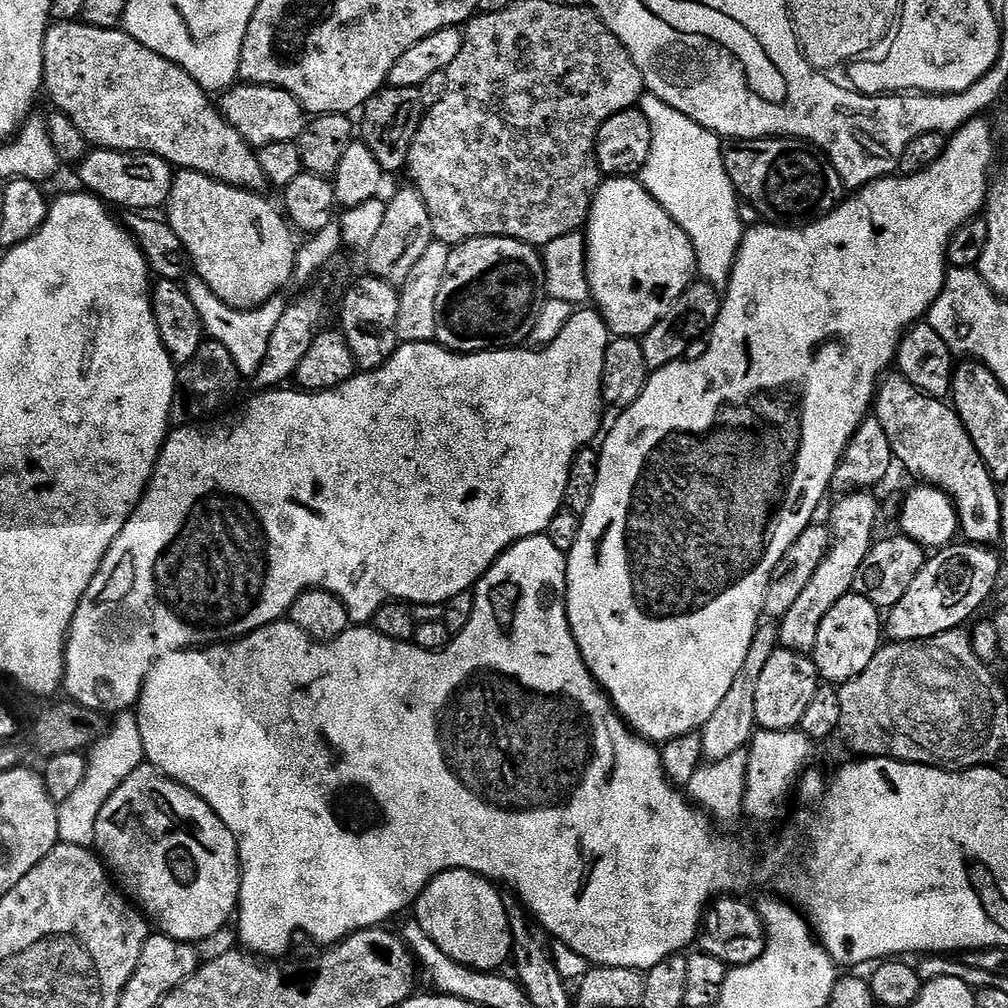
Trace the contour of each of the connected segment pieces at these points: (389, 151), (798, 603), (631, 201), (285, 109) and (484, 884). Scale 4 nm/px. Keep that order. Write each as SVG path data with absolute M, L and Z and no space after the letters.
M385 86L364 104L358 116L358 136L370 146L370 154L378 158L378 166L382 166L385 174L392 174L405 167L410 154L410 146L418 134L420 124L424 120L426 103L420 97L420 88L393 88Z
M871 491L849 492L841 495L840 500L832 508L832 548L822 558L822 566L810 578L806 590L798 594L798 599L794 601L794 606L786 610L784 616L778 620L778 644L779 647L791 652L802 652L811 654L814 650L814 642L818 638L818 626L822 626L822 618L830 614L830 609L834 607L834 602L852 591L854 586L854 574L858 574L858 566L866 558L866 554L872 548L874 535L872 531L876 528L876 515L880 508L876 505L876 500Z
M613 176L601 183L592 200L586 225L588 241L588 291L595 307L606 322L613 337L630 336L642 338L678 302L689 284L693 283L696 271L696 255L690 238L658 206L655 198L645 190L639 179L631 176Z
M247 82L227 89L218 102L224 119L230 122L245 141L255 148L272 141L299 141L308 121L307 113L288 91L263 84Z
M451 868L448 872L438 874L433 878L414 905L415 923L430 934L430 938L446 955L468 968L479 968L481 970L496 970L501 966L503 960L509 959L512 950L512 936L508 933L508 915L504 909L503 895L498 891L493 881L486 880L474 872L467 872L461 868Z

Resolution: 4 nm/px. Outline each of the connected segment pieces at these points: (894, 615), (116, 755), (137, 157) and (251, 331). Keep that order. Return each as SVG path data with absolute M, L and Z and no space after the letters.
M953 542L929 555L924 562L924 569L910 582L910 590L902 594L902 598L886 616L886 636L892 642L914 642L922 638L934 638L938 634L946 634L955 628L964 628L967 620L987 602L993 599L1000 580L1000 560L991 547L971 542Z
M135 711L115 713L107 725L104 737L87 749L86 755L86 778L82 778L78 790L74 790L66 802L58 805L58 834L63 843L92 848L96 843L98 814L102 814L102 806L106 806L114 790L118 790L118 786L122 786L122 782L126 782L126 778L130 778L130 774L134 774L134 770L145 763L142 734L138 734Z
M96 148L89 151L88 155L78 165L80 171L79 187L83 191L99 196L105 204L120 208L132 208L128 210L156 210L163 209L168 202L168 195L172 193L174 169L162 158L158 158L149 152L115 152L109 148Z
M189 275L183 285L186 294L190 294L194 310L198 310L198 318L205 333L211 339L222 342L222 346L226 346L230 358L234 358L234 366L238 366L241 377L255 377L262 366L262 358L266 358L266 350L270 347L270 334L274 334L278 321L288 309L289 301L283 295L278 295L270 298L260 308L235 308L222 302L222 298L218 298L218 294L214 294L214 290L210 290L210 286L206 286L200 276Z

